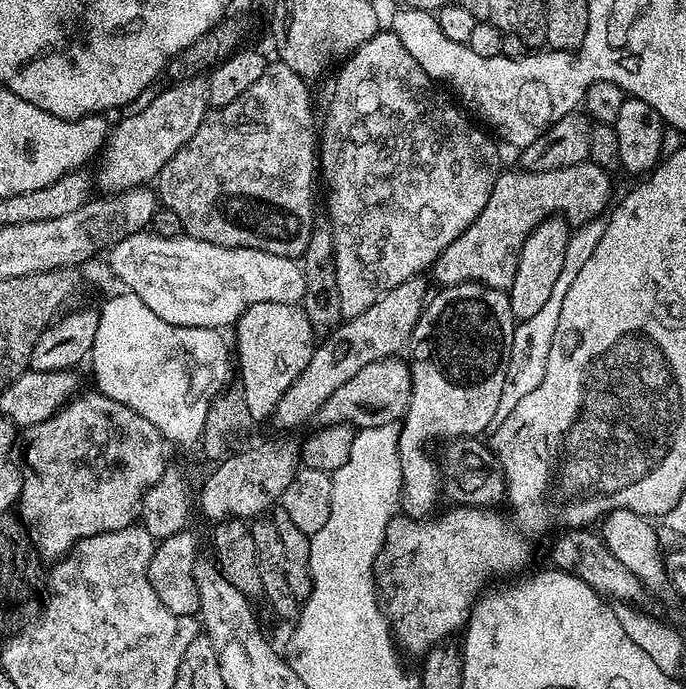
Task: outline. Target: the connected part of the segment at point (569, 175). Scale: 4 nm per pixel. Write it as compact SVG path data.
M591 162L566 166L549 172L515 171L501 171L500 175L496 177L494 190L490 194L486 206L482 206L482 214L478 214L478 218L474 218L474 222L470 222L467 230L458 238L454 238L454 242L450 242L450 246L446 246L446 250L442 250L442 254L434 265L437 285L447 286L475 282L485 284L487 288L507 290L514 282L514 270L518 270L518 258L522 254L522 246L526 242L526 238L543 220L559 214L569 225L579 226L603 217L609 207L608 199L612 196L611 178L613 177Z

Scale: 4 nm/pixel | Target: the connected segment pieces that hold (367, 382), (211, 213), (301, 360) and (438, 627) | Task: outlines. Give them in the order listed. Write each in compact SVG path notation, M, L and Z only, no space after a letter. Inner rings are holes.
M389 358L370 362L370 366L358 370L350 382L338 386L326 402L312 416L311 423L317 429L329 428L335 424L350 424L359 430L370 426L386 426L386 422L400 422L408 410L412 397L412 370L400 358Z
M279 62L265 63L262 78L258 78L258 82L254 82L254 86L247 88L239 98L234 98L234 102L221 108L212 108L205 114L202 126L198 126L194 138L190 138L190 142L186 142L186 146L182 146L182 150L178 150L178 154L174 154L174 158L170 158L166 166L162 166L158 177L159 203L165 208L174 210L174 214L182 218L182 226L187 235L198 238L202 242L210 242L214 246L266 250L270 254L278 254L291 260L303 257L310 231L308 187L312 184L312 172L314 176L314 132L312 136L312 128L308 125L308 119L312 116L312 96L308 93L308 88L310 88L309 81L299 76L294 70L290 70L290 66Z
M258 302L242 313L234 325L234 331L234 360L240 363L238 388L244 393L246 410L252 408L252 400L264 400L264 396L277 403L298 374L306 370L314 351L314 329L303 307L282 302Z
M455 507L431 518L413 518L408 514L393 516L386 526L384 541L372 567L376 595L393 641L401 649L404 647L406 651L413 652L417 658L443 645L447 636L454 635L456 631L459 633L467 625L473 605L481 598L485 591L483 588L491 580L514 575L532 556L532 544L524 537L523 530L515 528L498 512L500 510L491 507Z

